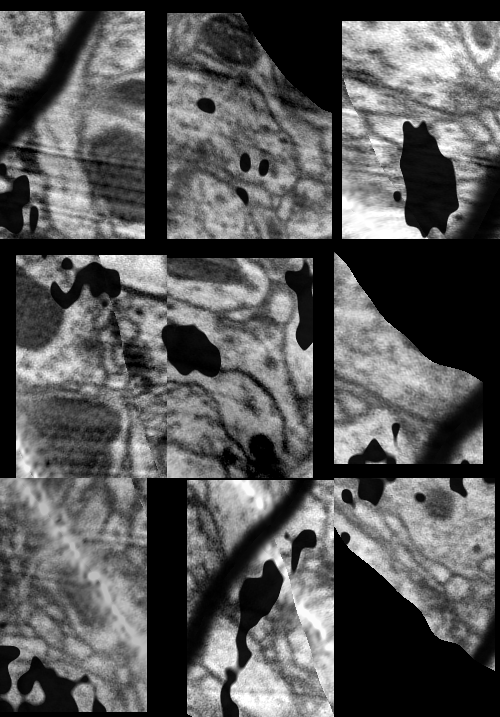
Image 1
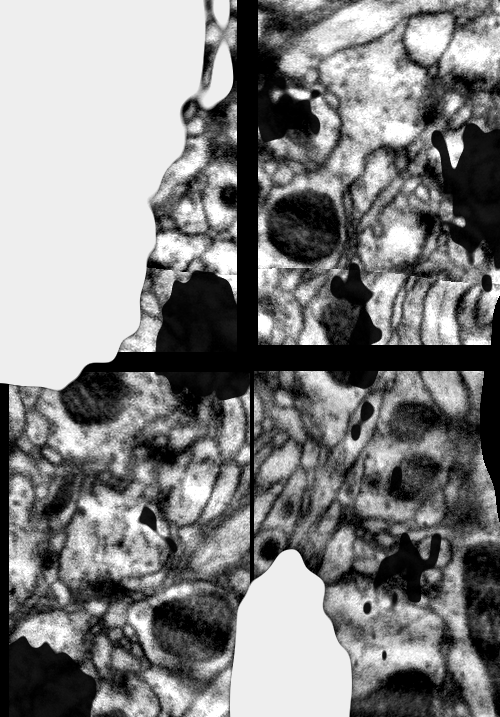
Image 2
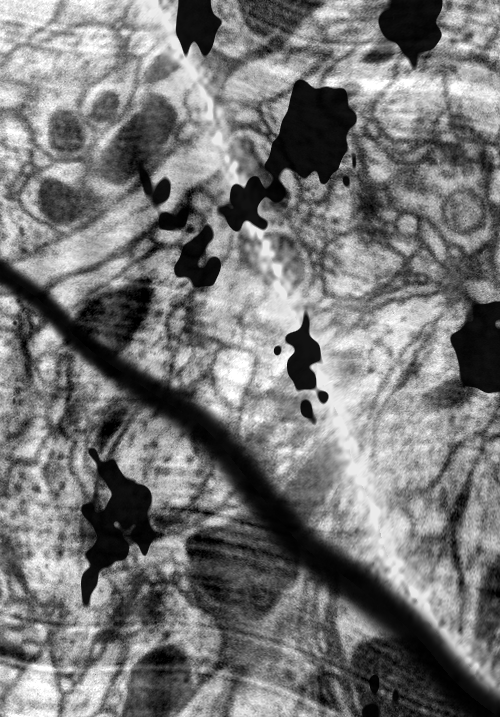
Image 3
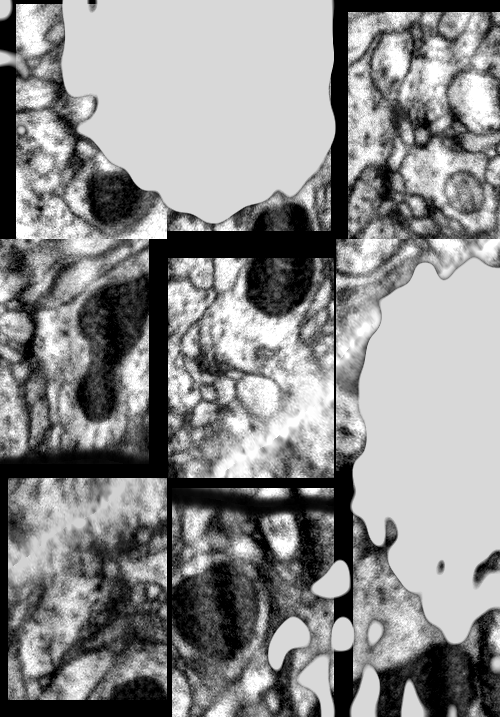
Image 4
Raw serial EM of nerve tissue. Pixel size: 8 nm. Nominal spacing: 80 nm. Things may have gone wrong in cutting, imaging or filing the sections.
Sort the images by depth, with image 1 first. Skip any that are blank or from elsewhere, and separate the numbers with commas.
1, 3, 4, 2

